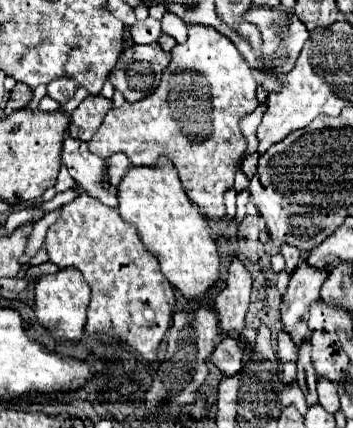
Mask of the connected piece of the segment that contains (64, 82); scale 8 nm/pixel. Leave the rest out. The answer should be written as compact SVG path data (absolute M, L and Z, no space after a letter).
M57 78L55 82L51 82L47 86L47 96L57 100L59 104L65 104L75 94L75 90L77 90L77 86L75 86L73 78Z

